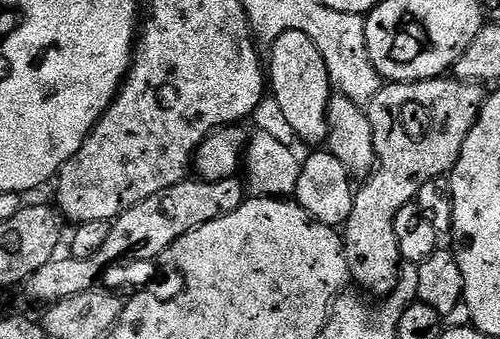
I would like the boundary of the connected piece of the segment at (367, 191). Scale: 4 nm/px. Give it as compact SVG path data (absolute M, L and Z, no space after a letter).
M457 79L386 83L370 100L366 114L372 123L372 139L378 164L373 174L357 186L352 215L348 215L344 226L350 281L358 284L357 288L363 294L371 293L375 299L385 299L398 286L404 262L400 255L400 243L396 243L396 215L400 215L400 207L411 204L417 198L420 187L424 187L428 179L447 176L458 162L464 139L468 139L478 113L482 110L482 89L481 84Z

